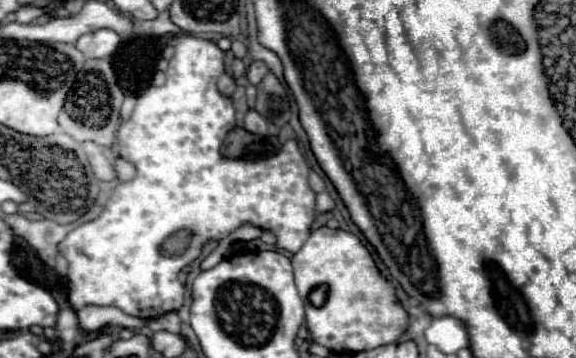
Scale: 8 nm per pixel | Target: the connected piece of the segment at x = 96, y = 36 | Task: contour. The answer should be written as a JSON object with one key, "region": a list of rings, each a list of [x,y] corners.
{"region":[[[95,30],[89,34],[83,34],[77,42],[75,48],[83,52],[87,58],[107,58],[115,52],[119,46],[121,36],[113,30]]]}

